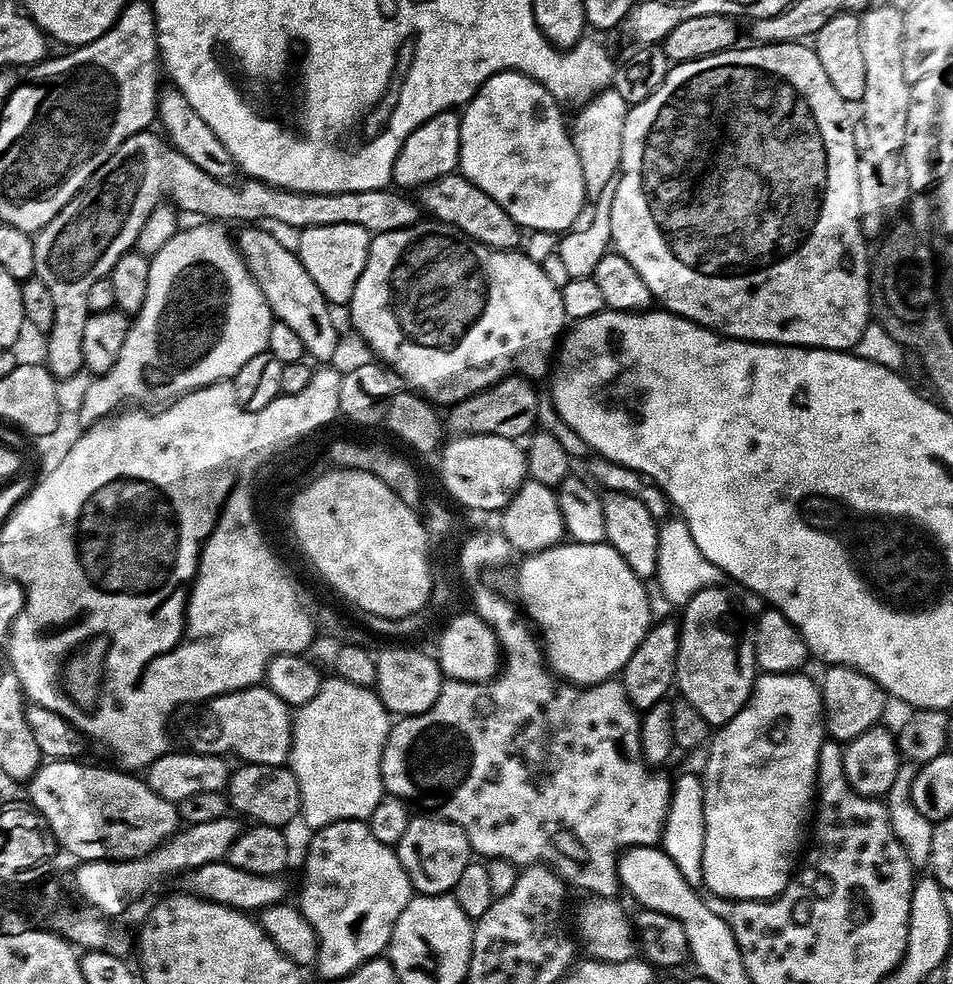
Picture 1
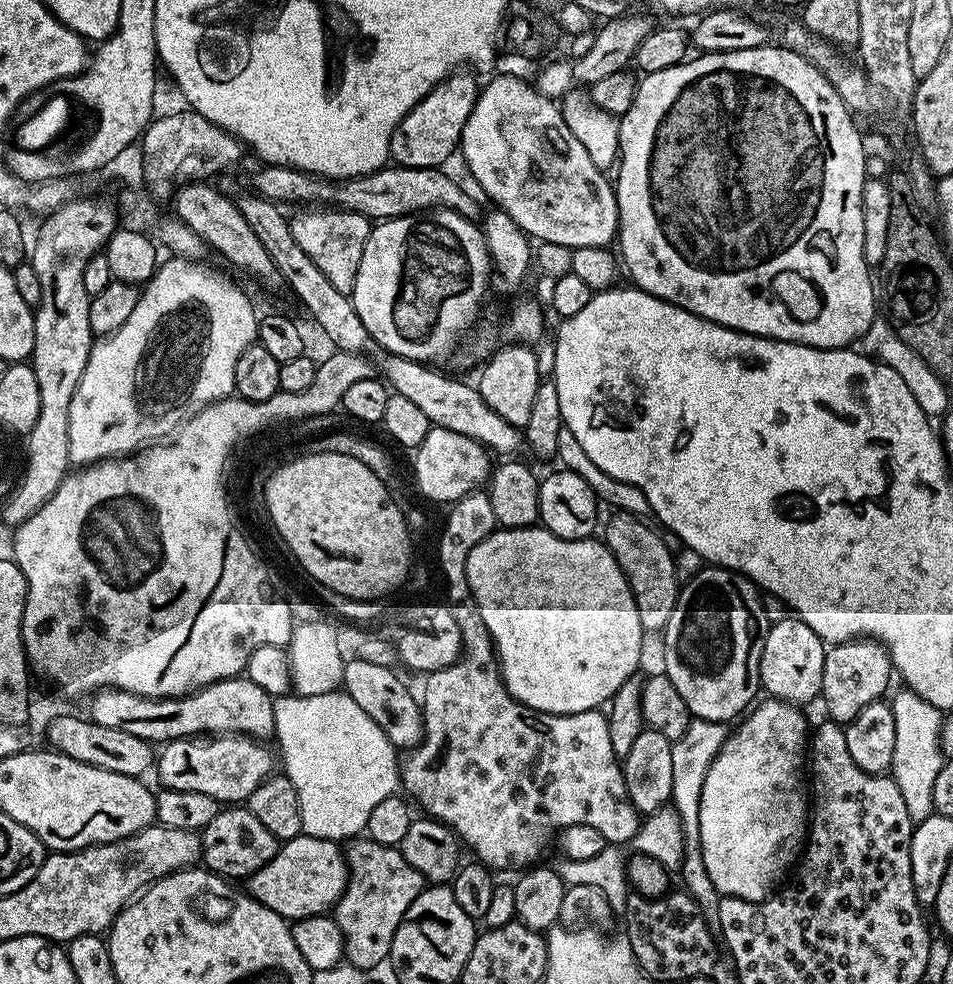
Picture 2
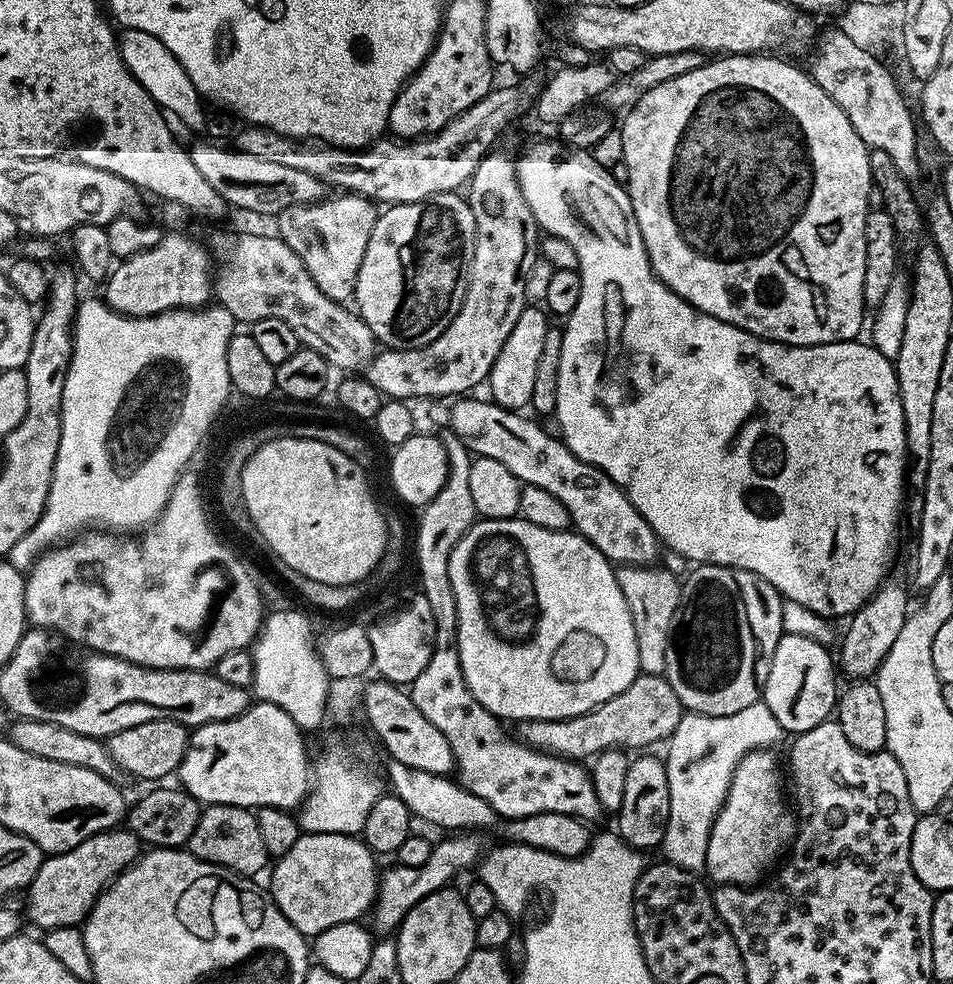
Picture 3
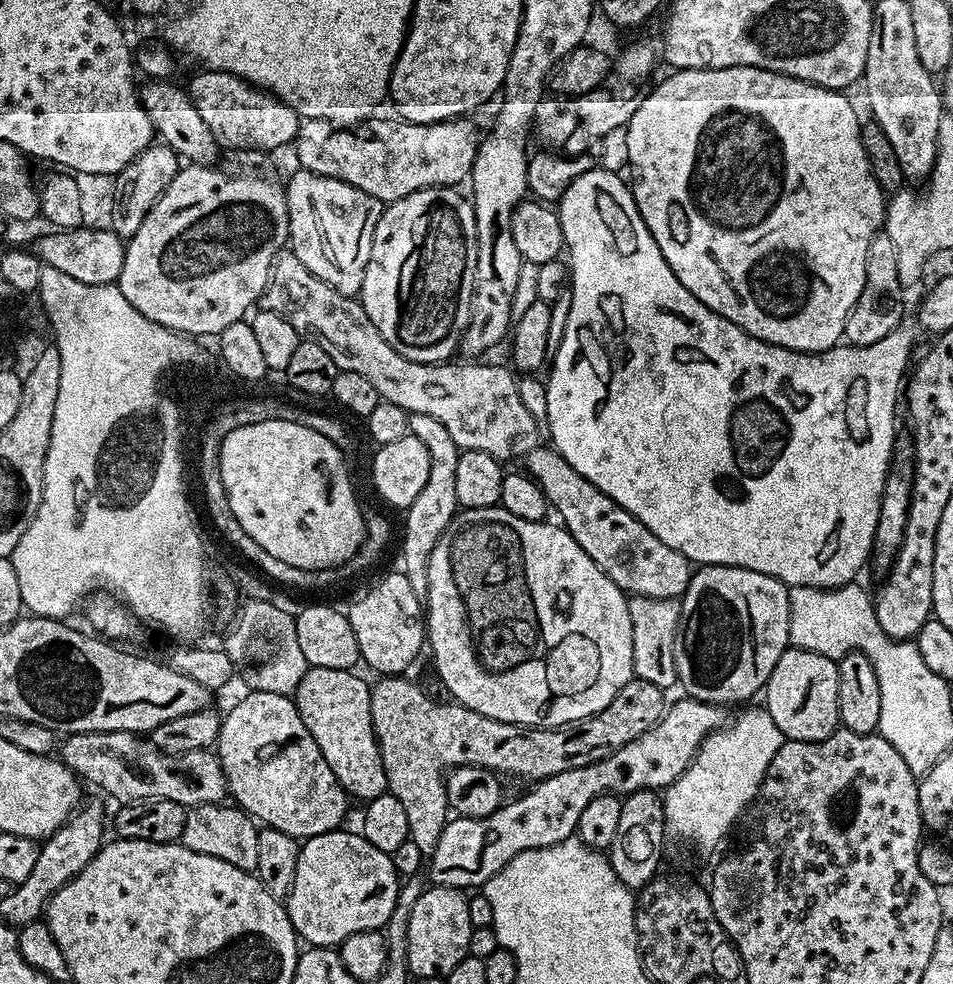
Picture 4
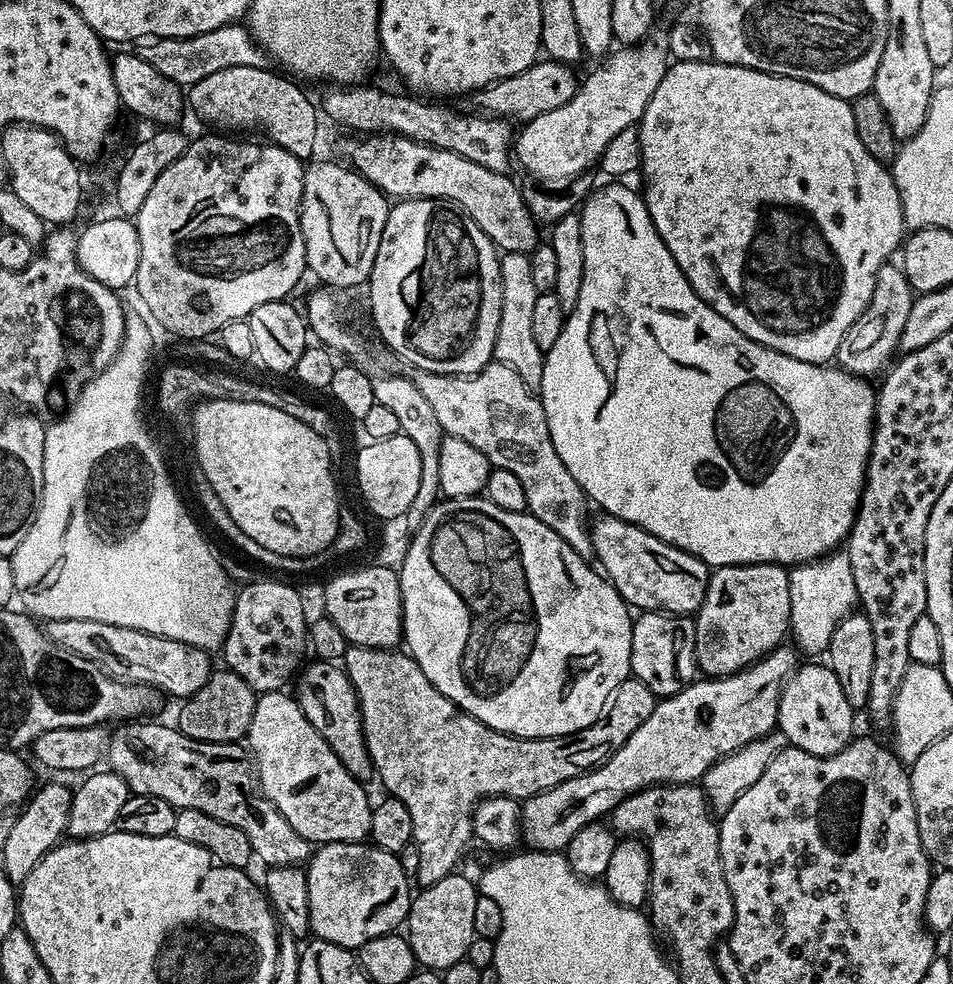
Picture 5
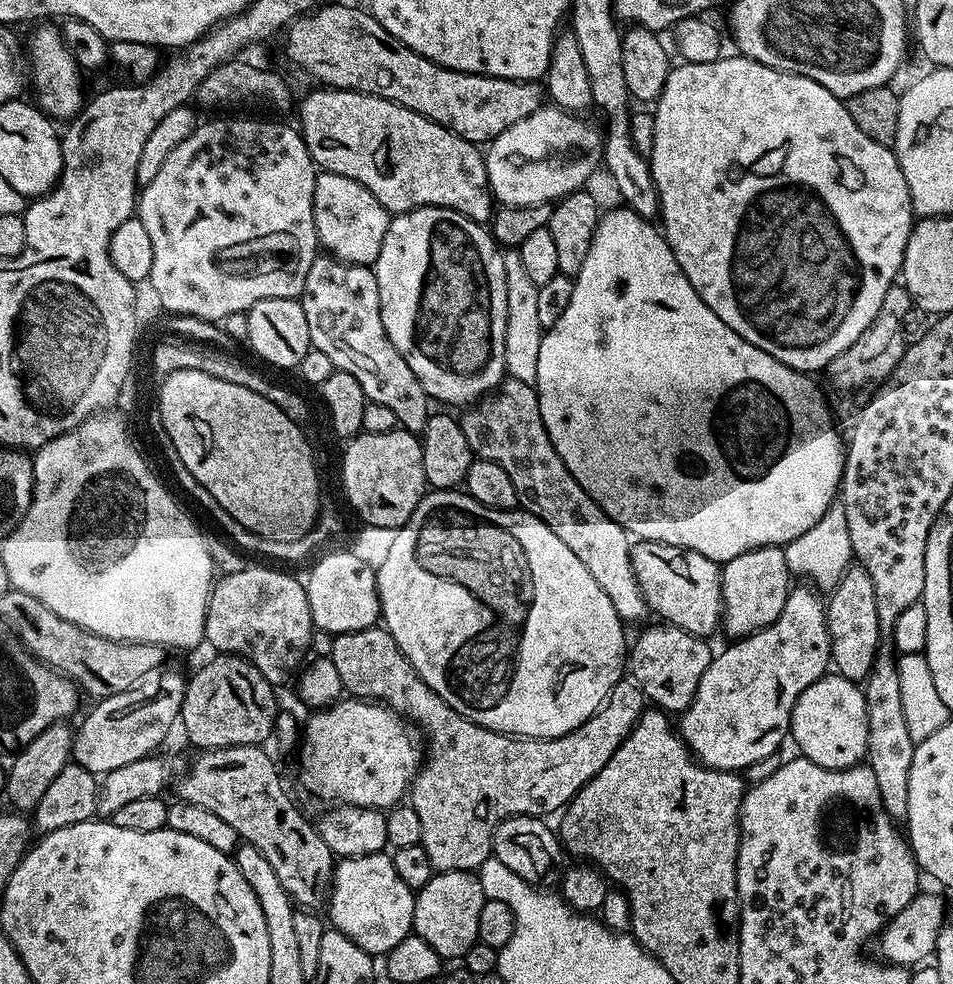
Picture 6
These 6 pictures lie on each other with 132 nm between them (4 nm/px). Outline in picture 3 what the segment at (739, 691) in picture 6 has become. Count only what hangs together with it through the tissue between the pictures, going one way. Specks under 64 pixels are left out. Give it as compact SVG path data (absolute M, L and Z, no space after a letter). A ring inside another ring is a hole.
M461 831L459 834L448 834L444 837L446 838L441 844L437 843L433 847L430 858L426 858L422 866L397 863L396 868L388 868L385 872L383 869L379 873L376 902L370 909L373 924L371 927L377 933L395 933L404 921L404 915L418 902L422 902L422 898L434 894L439 888L449 887L459 872L464 872L467 868L475 869L479 865L486 851L486 843L484 844L483 840L485 837L479 831Z

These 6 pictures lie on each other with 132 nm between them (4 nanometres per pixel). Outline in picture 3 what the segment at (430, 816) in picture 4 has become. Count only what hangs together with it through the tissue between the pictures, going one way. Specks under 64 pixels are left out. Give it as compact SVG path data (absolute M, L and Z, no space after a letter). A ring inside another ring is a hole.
M639 675L622 690L606 702L594 706L586 714L571 716L568 720L526 720L519 725L519 739L539 752L549 752L555 756L564 756L577 762L595 758L608 748L648 750L651 744L667 741L678 730L678 722L685 714L685 706L674 694L667 676Z

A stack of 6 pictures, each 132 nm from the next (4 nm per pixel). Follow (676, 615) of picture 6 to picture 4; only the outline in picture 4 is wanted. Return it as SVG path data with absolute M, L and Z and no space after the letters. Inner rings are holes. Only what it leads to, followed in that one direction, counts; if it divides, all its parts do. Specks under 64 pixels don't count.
M555 447L527 449L528 468L533 480L548 500L551 511L557 512L559 523L568 529L568 533L590 554L590 558L614 583L633 596L650 598L683 597L692 581L693 565L678 550L670 550L662 538L650 534L646 526L634 514L630 514L614 498L602 494L594 482L582 478L566 458Z

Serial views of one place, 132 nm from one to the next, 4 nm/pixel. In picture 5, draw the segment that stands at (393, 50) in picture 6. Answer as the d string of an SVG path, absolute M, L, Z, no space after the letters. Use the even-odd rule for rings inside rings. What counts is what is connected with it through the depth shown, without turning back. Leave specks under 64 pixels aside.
M547 58L537 59L522 74L514 74L510 78L495 80L475 93L474 100L480 103L481 113L503 118L509 122L527 122L538 118L538 114L550 114L550 110L558 110L558 106L566 106L570 98L574 98L578 87L577 69L571 64L563 64Z

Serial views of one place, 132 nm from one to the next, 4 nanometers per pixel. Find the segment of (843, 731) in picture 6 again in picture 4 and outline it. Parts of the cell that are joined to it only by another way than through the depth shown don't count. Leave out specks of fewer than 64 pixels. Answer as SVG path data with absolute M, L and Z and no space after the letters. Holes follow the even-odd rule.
M788 647L762 689L763 703L789 740L818 742L841 727L838 714L838 663L833 657Z

